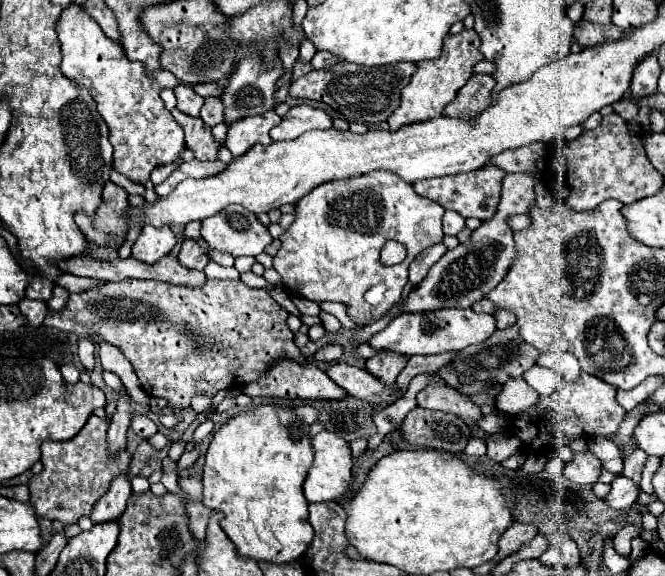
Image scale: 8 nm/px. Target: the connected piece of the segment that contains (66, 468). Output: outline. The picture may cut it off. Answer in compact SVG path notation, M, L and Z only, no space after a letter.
M90 416L86 426L80 430L80 434L74 440L70 440L70 442L44 442L42 444L44 470L42 470L42 474L32 476L32 480L28 484L30 494L32 494L30 504L34 506L34 512L38 518L48 518L50 522L58 520L62 524L74 524L80 516L90 516L92 506L96 504L96 500L100 496L104 496L112 478L126 472L126 468L130 464L130 452L120 452L116 458L110 458L106 452L106 430L108 430L108 422L104 422L104 418Z

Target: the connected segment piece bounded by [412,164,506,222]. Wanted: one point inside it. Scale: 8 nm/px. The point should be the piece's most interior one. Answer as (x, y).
(476, 195)

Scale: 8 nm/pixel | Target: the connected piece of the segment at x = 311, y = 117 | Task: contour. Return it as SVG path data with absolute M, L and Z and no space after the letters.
M300 104L288 110L282 122L270 130L270 136L274 142L294 140L308 130L328 130L328 128L332 128L332 118L326 112L312 108L308 104Z

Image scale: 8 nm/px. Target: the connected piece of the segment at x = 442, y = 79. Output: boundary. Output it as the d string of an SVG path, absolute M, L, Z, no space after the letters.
M464 30L460 34L448 34L442 46L442 54L438 58L422 60L416 64L418 68L410 84L402 90L402 104L388 118L390 130L398 130L400 126L410 124L410 122L424 122L428 118L440 116L444 112L444 106L452 102L458 90L474 76L474 66L480 60L484 60L478 48L480 48L480 36L474 30Z

